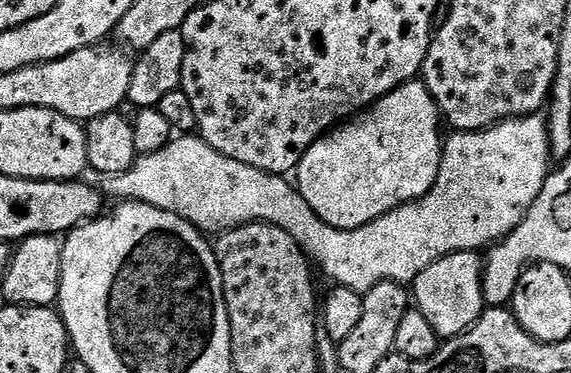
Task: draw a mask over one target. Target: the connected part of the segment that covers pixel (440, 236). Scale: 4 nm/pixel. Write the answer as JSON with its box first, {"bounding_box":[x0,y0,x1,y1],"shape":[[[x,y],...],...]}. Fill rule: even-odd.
{"bounding_box":[102,114,550,294],"shape":[[[533,114],[506,120],[503,124],[485,128],[482,132],[453,131],[451,135],[452,137],[444,140],[444,157],[432,189],[420,200],[398,206],[382,214],[382,218],[361,228],[335,228],[322,222],[322,218],[314,214],[306,198],[302,198],[299,187],[291,179],[271,176],[269,172],[226,158],[196,134],[181,135],[162,150],[149,156],[140,156],[130,170],[107,177],[102,188],[109,197],[117,196],[117,201],[139,202],[173,212],[175,216],[190,221],[195,228],[208,234],[219,234],[229,228],[241,228],[244,224],[278,226],[294,237],[298,246],[304,249],[317,265],[324,264],[325,274],[336,280],[332,282],[341,288],[363,294],[383,280],[397,280],[402,285],[411,285],[412,281],[418,278],[418,274],[426,270],[426,266],[438,262],[443,256],[449,256],[451,252],[476,252],[503,240],[522,223],[524,215],[548,181],[550,135],[549,125],[543,115]]]}

